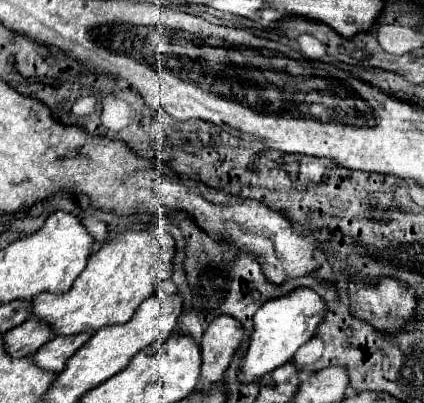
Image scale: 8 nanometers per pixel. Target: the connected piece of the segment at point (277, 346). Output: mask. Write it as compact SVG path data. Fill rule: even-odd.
M296 288L286 296L266 300L254 316L254 334L250 336L250 346L242 362L242 382L252 382L262 378L266 372L290 362L296 350L308 342L316 328L322 324L324 316L328 314L328 306L312 288Z

